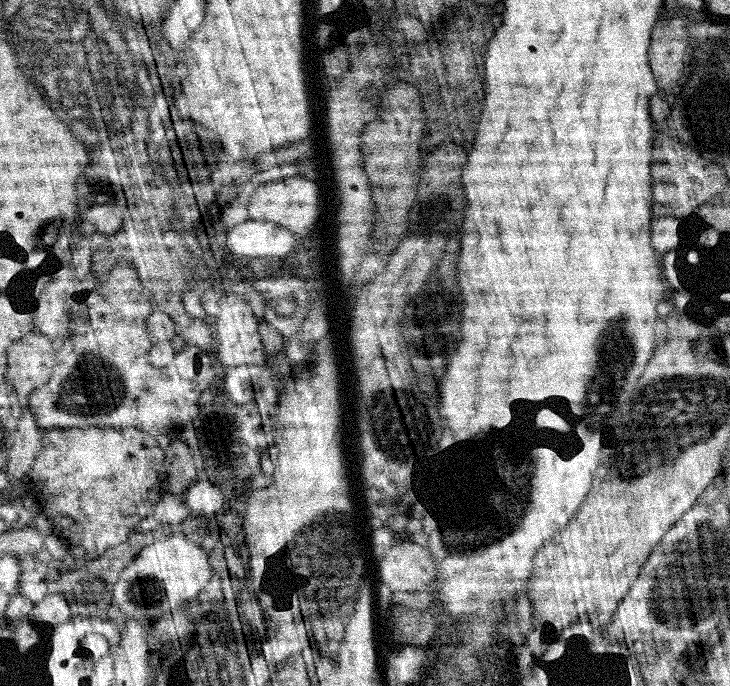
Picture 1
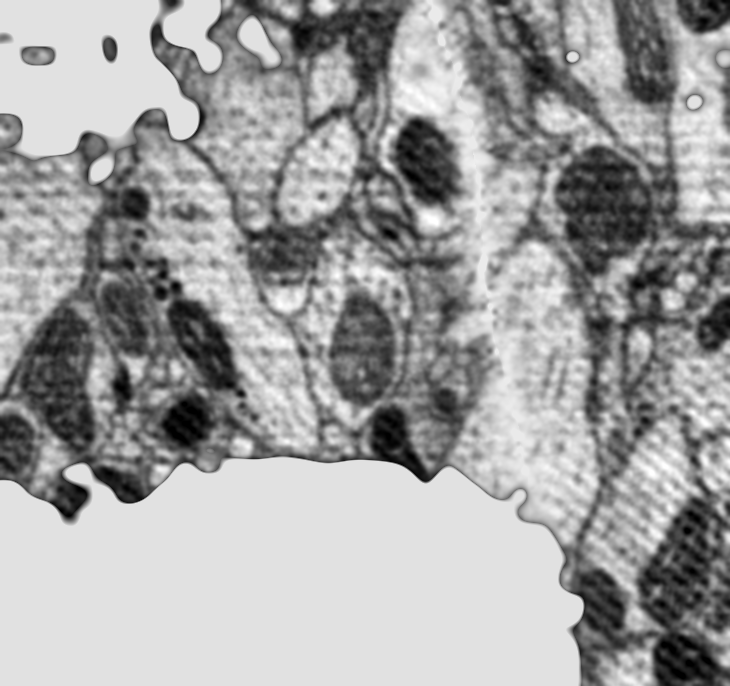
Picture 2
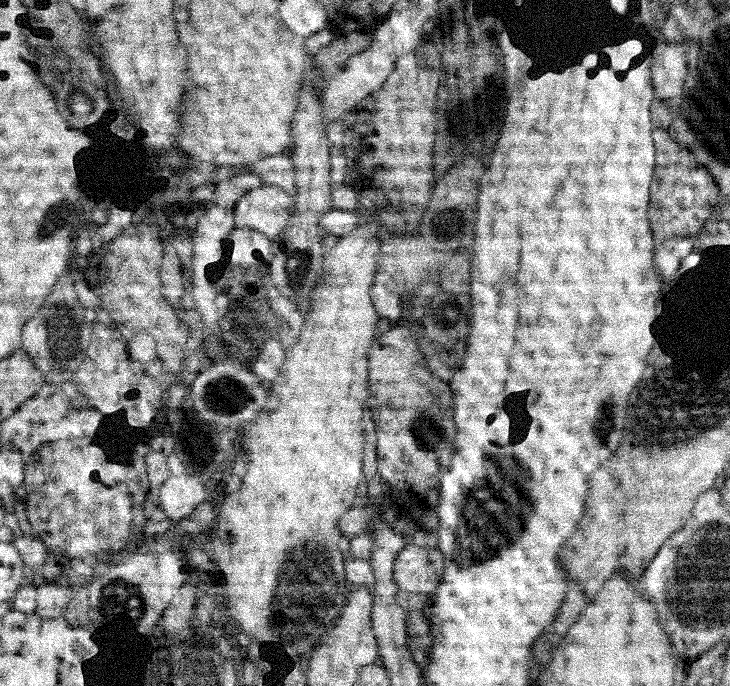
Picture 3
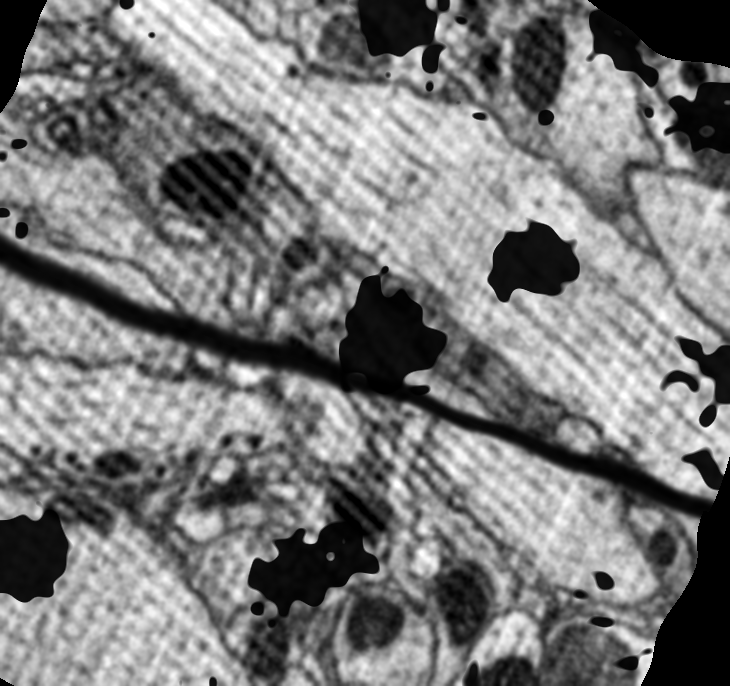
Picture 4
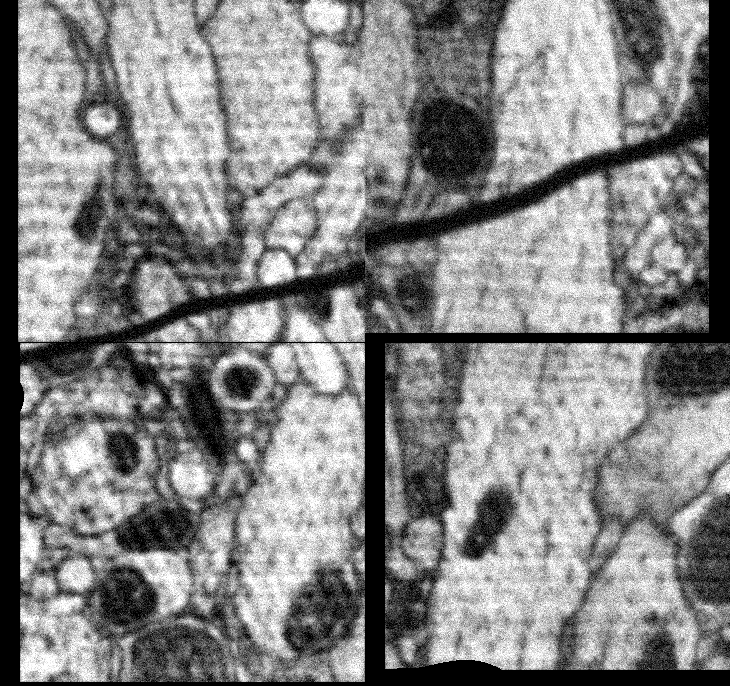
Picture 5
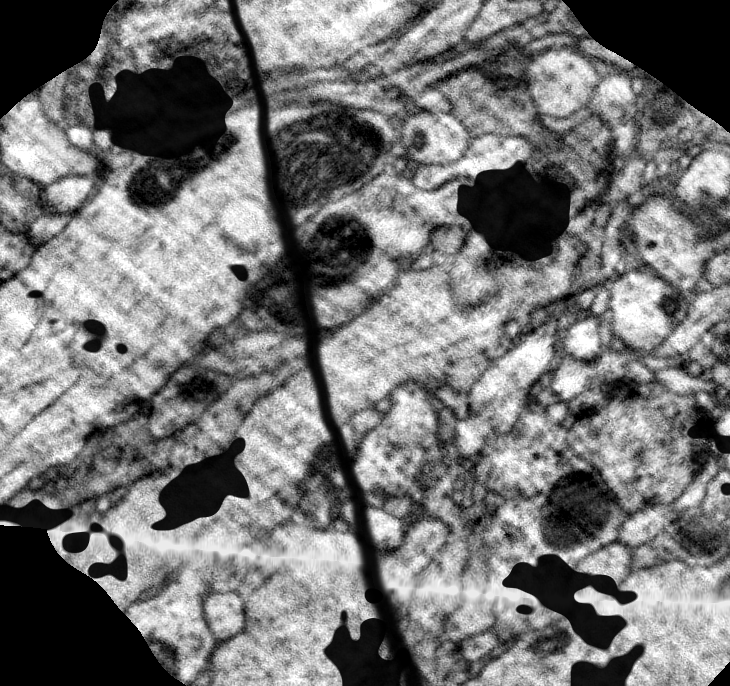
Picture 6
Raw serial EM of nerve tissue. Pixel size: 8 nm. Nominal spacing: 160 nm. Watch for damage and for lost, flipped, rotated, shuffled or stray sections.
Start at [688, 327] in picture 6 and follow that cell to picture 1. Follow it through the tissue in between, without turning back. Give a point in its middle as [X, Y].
[133, 678]

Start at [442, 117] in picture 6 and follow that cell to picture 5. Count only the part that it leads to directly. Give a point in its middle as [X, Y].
[423, 540]

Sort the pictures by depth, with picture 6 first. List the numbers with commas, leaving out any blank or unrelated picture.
6, 1, 3, 5, 4, 2

